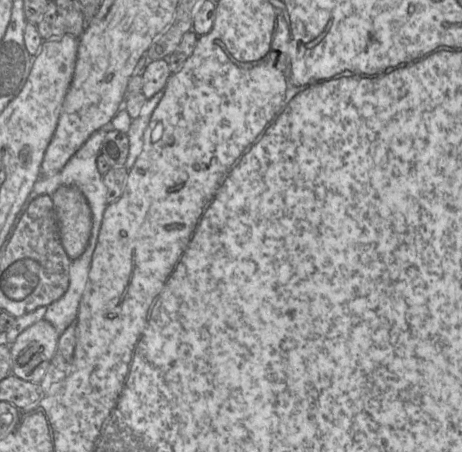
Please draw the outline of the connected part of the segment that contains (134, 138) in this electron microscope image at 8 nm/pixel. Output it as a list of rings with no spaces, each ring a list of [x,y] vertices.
[[[164,90],[156,93],[152,98],[146,99],[140,114],[132,119],[130,129],[127,133],[129,140],[129,152],[124,164],[129,171],[136,164],[144,145],[144,135],[151,120],[152,114],[163,98]]]

